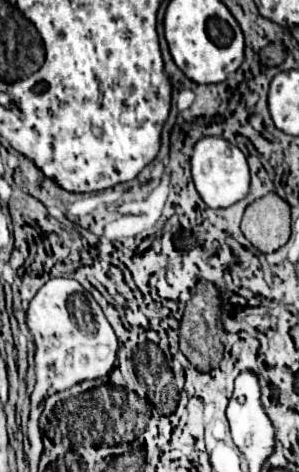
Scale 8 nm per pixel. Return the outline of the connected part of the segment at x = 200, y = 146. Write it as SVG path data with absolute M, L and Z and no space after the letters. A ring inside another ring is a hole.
M217 136L201 138L195 144L193 154L191 154L191 172L193 172L195 188L209 208L233 206L235 202L245 198L249 192L247 160L245 160L243 152L235 144L227 142L225 138L217 138Z

